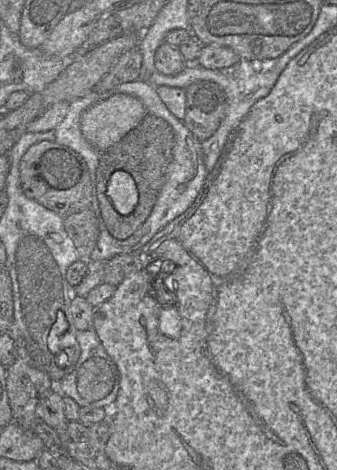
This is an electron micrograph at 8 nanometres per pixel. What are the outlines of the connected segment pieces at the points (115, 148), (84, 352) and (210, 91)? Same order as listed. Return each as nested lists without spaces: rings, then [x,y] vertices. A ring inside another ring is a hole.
[[[147,114],[138,126],[127,133],[119,142],[100,153],[94,180],[94,188],[101,215],[109,233],[118,240],[129,238],[147,220],[160,190],[166,182],[168,167],[172,161],[175,135],[172,127],[164,119]],[[123,170],[134,179],[139,199],[134,211],[121,215],[113,207],[108,195],[107,186],[113,172]]]
[[[94,329],[77,330],[76,339],[81,348],[81,355],[75,369],[59,382],[54,382],[56,389],[61,395],[72,398],[80,407],[113,406],[120,386],[120,372],[117,365],[106,352]]]
[[[197,81],[186,89],[184,125],[199,140],[209,139],[219,128],[227,107],[223,89],[211,81]]]

